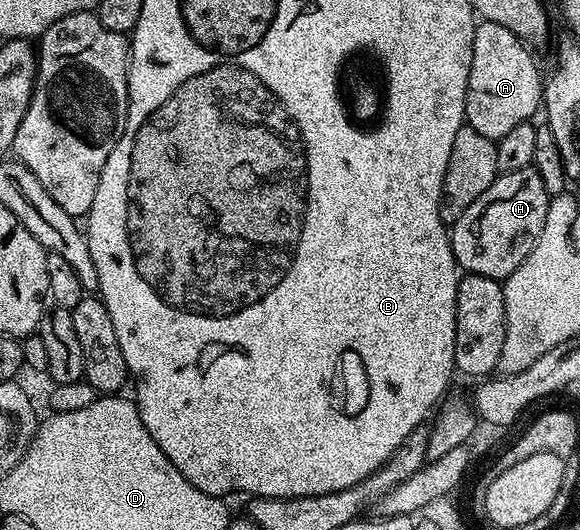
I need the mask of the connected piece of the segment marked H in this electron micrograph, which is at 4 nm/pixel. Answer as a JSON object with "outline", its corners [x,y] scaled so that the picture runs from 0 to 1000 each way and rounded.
{"outline":[[[919,313],[895,317],[895,325],[859,326],[847,355],[779,421],[774,458],[781,462],[790,504],[805,517],[859,528],[878,525],[909,491],[916,468],[922,468],[943,415],[947,375],[936,340]]]}

